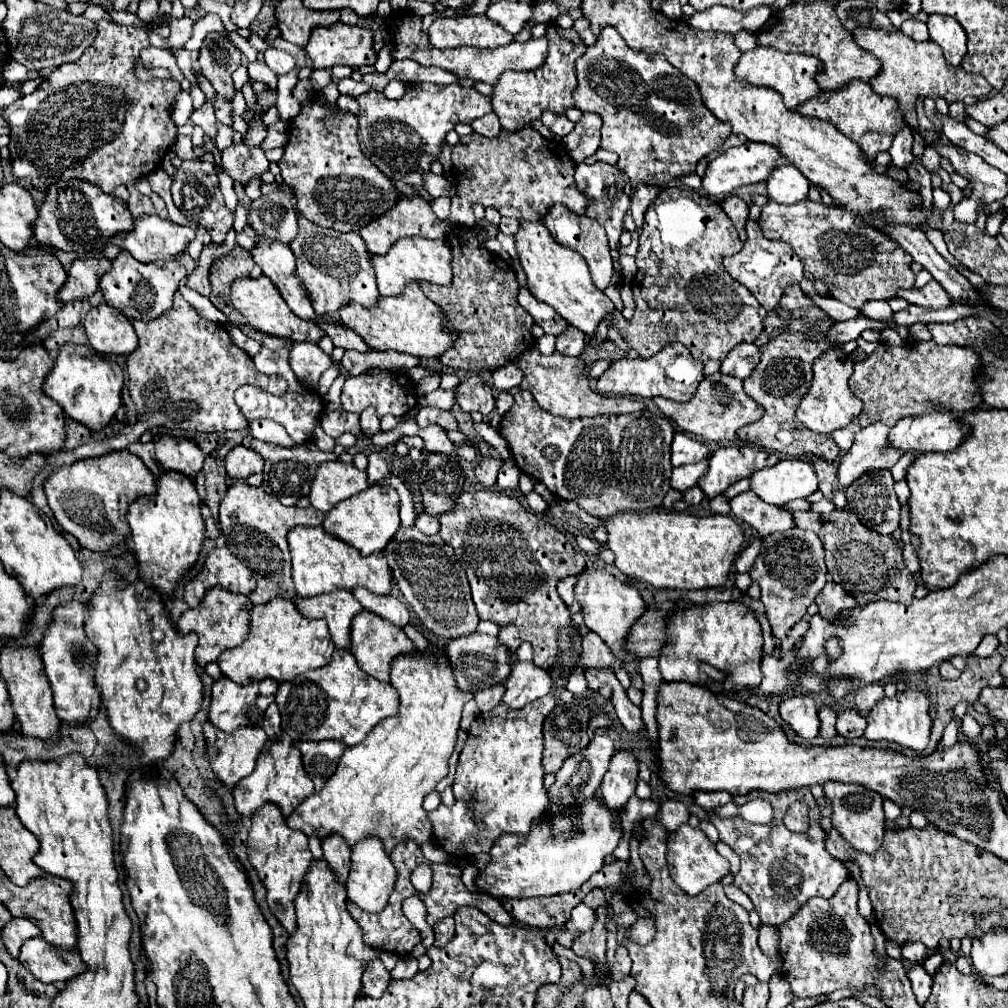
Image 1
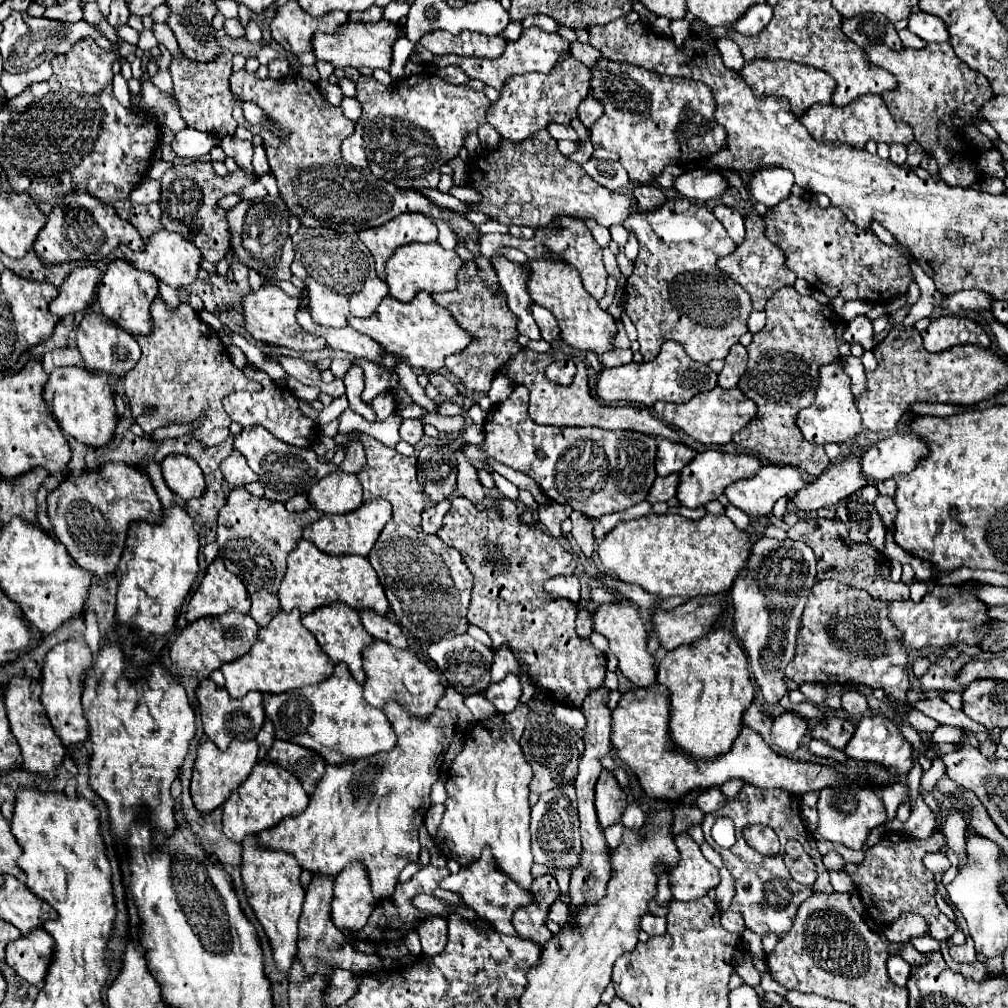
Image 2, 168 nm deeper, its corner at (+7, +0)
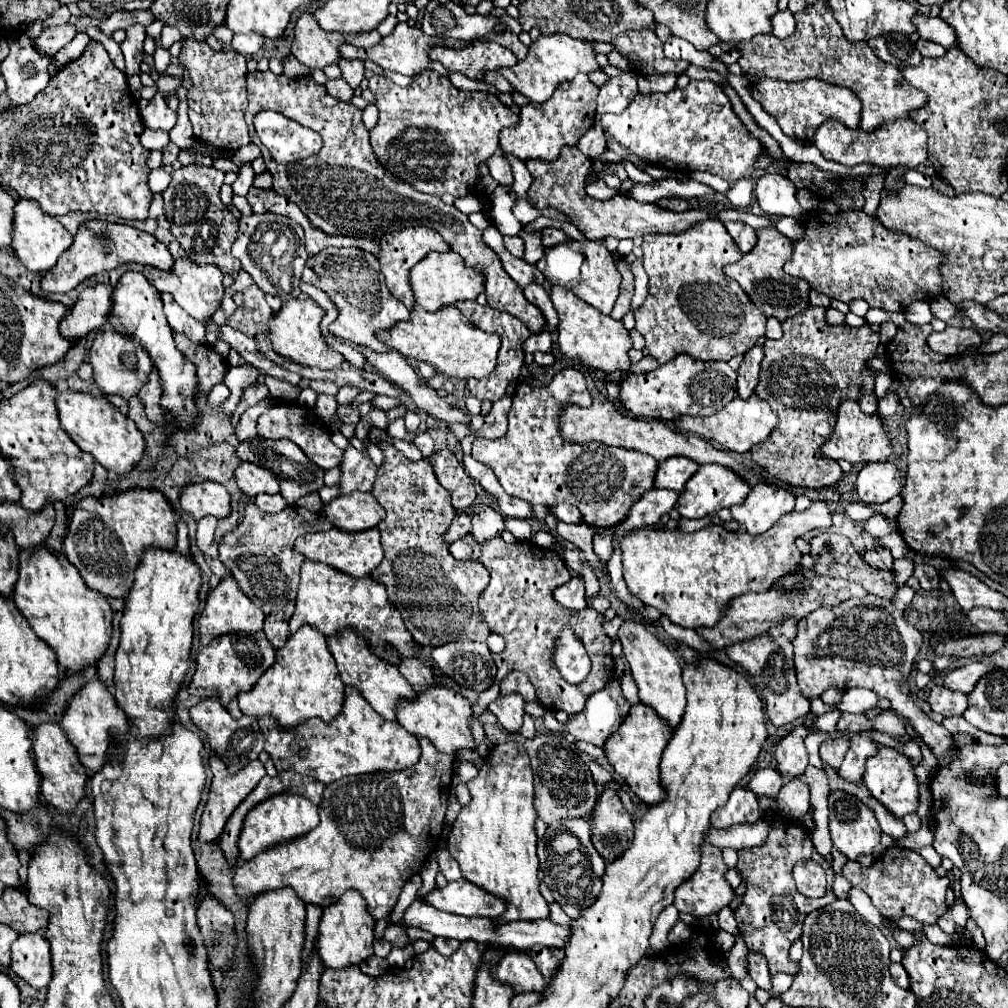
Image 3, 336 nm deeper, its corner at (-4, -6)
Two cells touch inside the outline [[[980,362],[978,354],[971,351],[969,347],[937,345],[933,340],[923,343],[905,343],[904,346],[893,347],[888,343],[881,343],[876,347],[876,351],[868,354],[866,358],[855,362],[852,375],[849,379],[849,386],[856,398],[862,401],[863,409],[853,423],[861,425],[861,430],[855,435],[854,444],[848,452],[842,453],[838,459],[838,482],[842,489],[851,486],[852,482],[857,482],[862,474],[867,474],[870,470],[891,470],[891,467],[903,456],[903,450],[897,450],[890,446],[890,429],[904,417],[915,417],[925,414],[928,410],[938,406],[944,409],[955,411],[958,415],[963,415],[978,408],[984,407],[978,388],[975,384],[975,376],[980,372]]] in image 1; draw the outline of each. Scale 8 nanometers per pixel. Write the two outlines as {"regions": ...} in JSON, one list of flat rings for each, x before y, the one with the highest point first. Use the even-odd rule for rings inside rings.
{"regions":[[[933,340,923,343,905,343,904,346,893,347,888,343,881,343,876,351,868,354,866,358,855,362,849,386,856,398,862,401,863,409,853,423,866,428,871,423,882,422,888,427,894,427,904,417,915,417,925,414,928,410,938,406,955,411,963,415,978,408,984,407,978,388,975,384,975,376,980,372,978,354,969,347,937,345]],[[875,422,855,435,852,447,838,459,837,476,842,489,870,470,891,470,900,460,904,452,890,446,890,429,882,422]]]}

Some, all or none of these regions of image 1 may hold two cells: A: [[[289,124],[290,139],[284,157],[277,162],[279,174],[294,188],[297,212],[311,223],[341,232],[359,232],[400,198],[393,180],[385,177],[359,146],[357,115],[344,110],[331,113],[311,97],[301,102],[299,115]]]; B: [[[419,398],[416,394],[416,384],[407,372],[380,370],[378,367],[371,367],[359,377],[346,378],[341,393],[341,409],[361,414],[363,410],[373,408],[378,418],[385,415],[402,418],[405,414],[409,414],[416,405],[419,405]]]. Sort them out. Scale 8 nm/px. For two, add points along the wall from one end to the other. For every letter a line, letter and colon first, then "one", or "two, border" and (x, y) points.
A: one
B: one

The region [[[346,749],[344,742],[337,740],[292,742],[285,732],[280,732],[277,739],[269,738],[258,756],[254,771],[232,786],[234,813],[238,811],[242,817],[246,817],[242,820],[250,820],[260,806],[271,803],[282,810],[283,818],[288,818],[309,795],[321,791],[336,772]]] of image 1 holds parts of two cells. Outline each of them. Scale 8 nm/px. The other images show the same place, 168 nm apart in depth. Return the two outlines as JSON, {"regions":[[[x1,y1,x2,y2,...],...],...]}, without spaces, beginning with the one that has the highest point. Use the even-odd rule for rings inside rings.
{"regions":[[[280,732,277,739,268,739,262,748,261,755,258,756,254,771,240,779,236,785,232,786,232,790,234,798,232,803,235,804,233,811,234,813,238,811,242,817,246,817,242,820,250,820,252,814,260,806,265,806,265,803,277,806,282,810,283,818,288,818,309,795,315,792,314,783,304,770,302,753,285,732]],[[337,740,295,741,293,744,302,753,303,767,314,783,315,792,321,791,326,781,336,772,347,746]]]}

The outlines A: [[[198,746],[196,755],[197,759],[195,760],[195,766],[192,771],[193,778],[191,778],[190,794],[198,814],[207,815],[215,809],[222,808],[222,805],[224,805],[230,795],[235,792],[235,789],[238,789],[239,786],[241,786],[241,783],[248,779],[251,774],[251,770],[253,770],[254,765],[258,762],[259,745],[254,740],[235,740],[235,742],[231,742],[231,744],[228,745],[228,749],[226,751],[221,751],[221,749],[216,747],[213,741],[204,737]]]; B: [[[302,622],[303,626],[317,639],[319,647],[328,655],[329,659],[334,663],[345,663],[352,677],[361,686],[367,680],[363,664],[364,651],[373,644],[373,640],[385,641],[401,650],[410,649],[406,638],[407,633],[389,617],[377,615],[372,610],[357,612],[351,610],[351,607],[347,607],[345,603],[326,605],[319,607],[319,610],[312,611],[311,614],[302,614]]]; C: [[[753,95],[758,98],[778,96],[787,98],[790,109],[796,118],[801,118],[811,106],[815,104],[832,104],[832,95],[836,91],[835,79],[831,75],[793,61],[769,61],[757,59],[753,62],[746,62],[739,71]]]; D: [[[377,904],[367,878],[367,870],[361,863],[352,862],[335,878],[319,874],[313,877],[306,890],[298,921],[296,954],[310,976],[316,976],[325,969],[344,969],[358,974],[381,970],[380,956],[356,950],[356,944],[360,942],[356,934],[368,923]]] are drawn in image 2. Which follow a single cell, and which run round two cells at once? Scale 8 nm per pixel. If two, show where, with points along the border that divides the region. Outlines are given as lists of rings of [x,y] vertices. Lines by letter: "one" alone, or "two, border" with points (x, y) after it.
A: one
B: two, border (360, 612), (359, 617), (362, 626), (374, 639)
C: one
D: two, border (334, 878), (332, 880), (332, 898), (329, 911), (330, 920), (347, 943), (355, 948)

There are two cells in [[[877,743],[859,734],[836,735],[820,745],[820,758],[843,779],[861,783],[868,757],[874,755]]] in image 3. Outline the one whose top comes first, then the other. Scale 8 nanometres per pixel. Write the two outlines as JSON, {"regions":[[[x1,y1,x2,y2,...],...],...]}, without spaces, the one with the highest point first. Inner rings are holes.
{"regions":[[[837,734,836,736,832,736,820,745,820,758,822,758,825,765,838,771,843,757,845,757,847,750,849,750,850,744,849,735]],[[859,734,849,736,850,747,838,768,838,774,852,783,861,783,868,757,874,755,877,743]]]}

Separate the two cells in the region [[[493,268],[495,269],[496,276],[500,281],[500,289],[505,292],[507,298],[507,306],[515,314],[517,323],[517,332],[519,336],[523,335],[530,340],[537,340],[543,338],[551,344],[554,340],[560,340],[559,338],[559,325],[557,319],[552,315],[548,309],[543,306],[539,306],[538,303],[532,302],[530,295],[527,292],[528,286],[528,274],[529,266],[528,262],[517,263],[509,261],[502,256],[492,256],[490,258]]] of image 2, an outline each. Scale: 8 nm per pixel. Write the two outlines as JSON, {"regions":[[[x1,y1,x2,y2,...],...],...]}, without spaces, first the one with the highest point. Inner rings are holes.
{"regions":[[[502,256,490,258,496,276,500,281,500,289,505,292,507,306,515,314,517,332,530,340,541,339,539,326,530,315,532,299,527,292,529,266,528,262,517,263]],[[531,302,530,315,533,320,539,326,541,338,551,344,554,340,560,340,559,338,559,325,557,319,552,315,548,309,543,306,539,306,538,303]]]}

